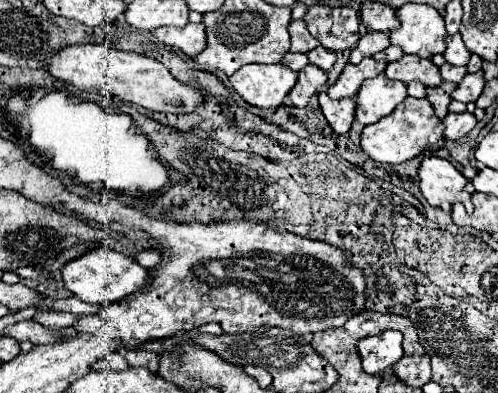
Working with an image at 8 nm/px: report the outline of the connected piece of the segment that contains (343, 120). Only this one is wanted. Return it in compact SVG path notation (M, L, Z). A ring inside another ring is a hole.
M319 93L319 107L337 135L345 135L351 129L355 119L355 101L353 99L329 99L327 93Z

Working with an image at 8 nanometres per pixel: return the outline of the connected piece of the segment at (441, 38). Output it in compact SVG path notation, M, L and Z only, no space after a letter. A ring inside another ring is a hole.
M403 5L395 15L401 25L389 33L389 41L393 45L425 59L445 51L445 21L435 7Z

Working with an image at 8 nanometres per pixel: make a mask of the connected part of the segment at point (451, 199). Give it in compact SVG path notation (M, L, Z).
M431 151L423 153L423 161L419 167L419 187L429 205L451 211L451 205L459 201L465 205L467 213L471 213L473 203L471 195L465 191L465 185L467 179L453 167L453 163L437 157Z

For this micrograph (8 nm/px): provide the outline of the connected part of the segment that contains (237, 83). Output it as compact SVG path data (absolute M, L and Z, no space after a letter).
M281 63L275 65L247 65L229 77L231 87L245 103L259 109L273 109L283 105L287 93L293 89L297 73Z

